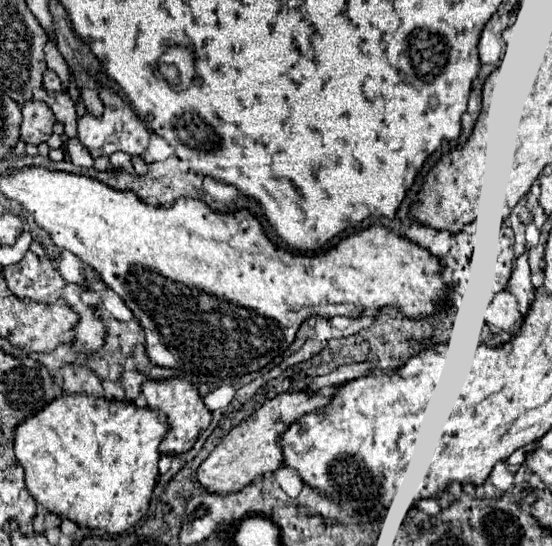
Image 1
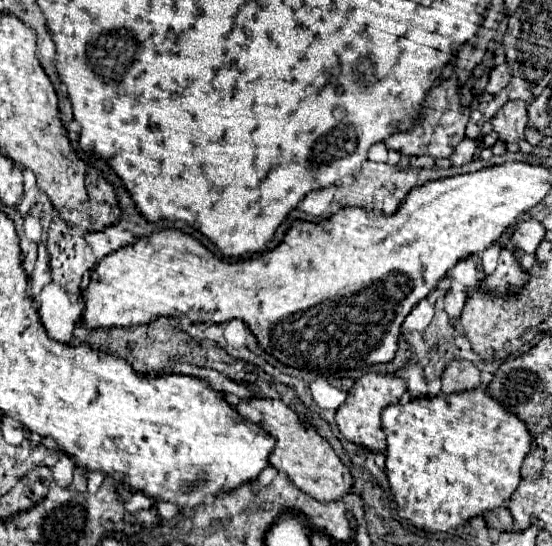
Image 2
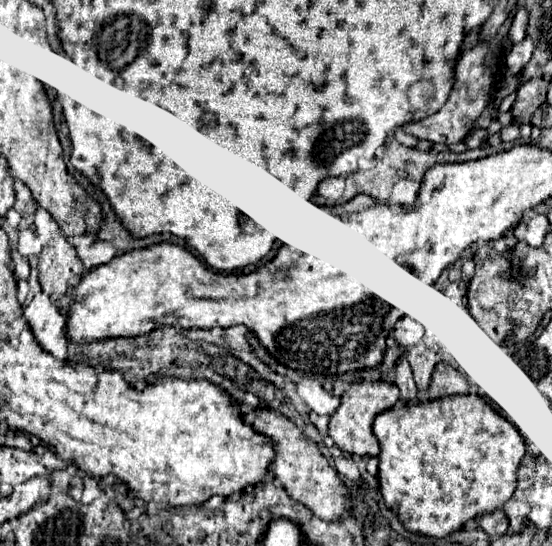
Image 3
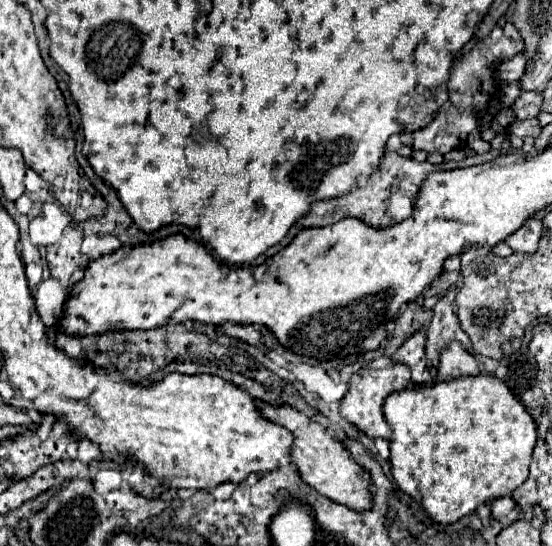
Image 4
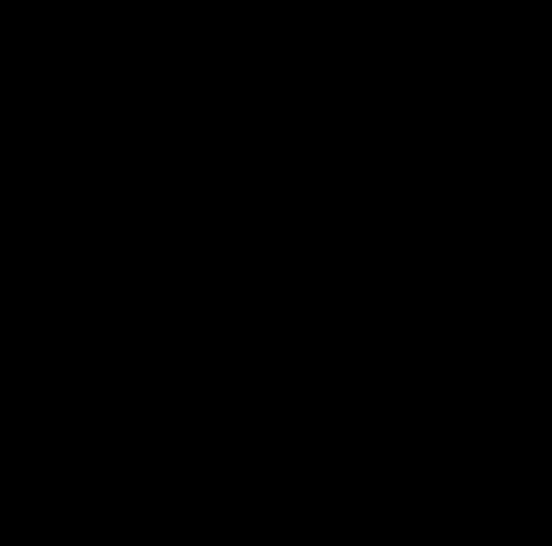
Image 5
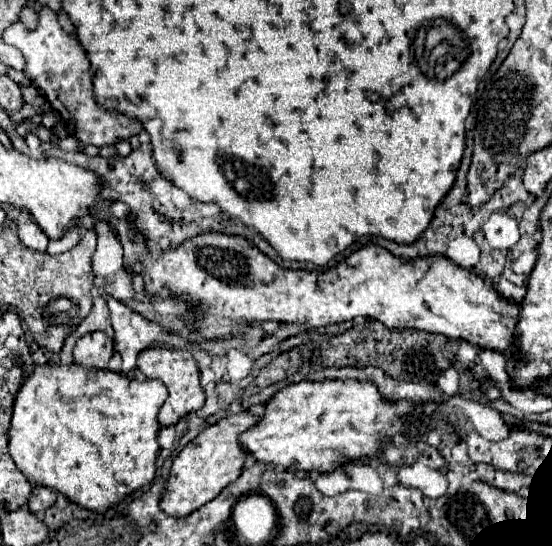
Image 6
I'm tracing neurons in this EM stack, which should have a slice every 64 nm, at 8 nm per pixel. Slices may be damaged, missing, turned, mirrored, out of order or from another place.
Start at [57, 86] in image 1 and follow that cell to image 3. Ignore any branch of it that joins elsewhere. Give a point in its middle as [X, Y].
[521, 54]

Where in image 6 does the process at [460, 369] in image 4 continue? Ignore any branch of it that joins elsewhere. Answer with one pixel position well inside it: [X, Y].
[92, 350]

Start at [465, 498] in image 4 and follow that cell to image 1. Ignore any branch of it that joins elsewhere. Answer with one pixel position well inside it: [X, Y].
[93, 460]

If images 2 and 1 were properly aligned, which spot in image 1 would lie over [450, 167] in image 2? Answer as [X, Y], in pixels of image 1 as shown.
[89, 163]

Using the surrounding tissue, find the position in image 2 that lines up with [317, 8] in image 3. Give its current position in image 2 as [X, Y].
[311, 16]

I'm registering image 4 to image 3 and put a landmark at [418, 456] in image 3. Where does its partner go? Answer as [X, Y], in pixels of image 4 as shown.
[427, 444]

